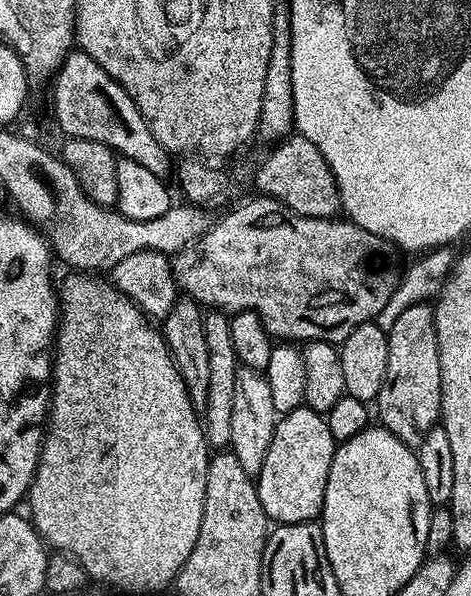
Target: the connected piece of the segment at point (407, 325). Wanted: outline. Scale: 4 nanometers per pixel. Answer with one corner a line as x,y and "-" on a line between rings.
421,302
410,306
399,314
387,333
386,378
382,378
382,390
376,395
374,412
380,415
379,423
390,430
394,438
416,450
426,434
441,423
442,370
433,305

